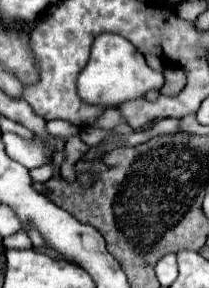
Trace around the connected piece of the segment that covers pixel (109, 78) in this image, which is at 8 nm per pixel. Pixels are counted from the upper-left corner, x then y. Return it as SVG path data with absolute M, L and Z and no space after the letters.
M100 33L94 39L90 61L78 77L78 95L92 105L118 105L122 101L146 95L150 89L160 89L162 83L164 75L152 71L142 53L138 53L130 41L126 41L122 35Z

